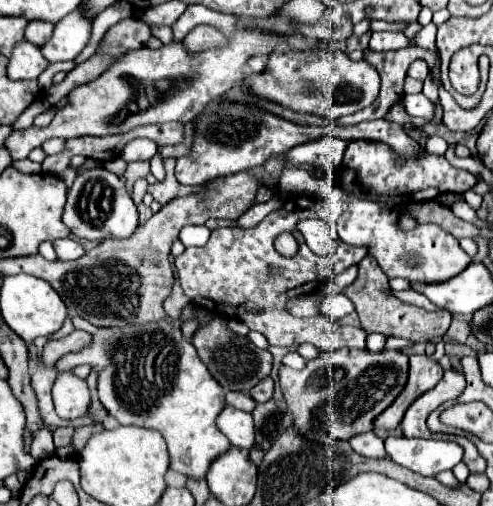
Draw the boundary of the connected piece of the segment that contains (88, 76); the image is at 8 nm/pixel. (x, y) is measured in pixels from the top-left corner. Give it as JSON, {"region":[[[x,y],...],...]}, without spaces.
{"region":[[[131,17],[115,23],[105,33],[99,49],[91,59],[69,71],[59,85],[51,85],[51,89],[47,91],[47,101],[51,105],[59,103],[67,97],[67,93],[71,93],[71,89],[75,89],[75,85],[93,81],[95,77],[99,77],[99,73],[103,73],[103,69],[107,69],[107,65],[111,65],[111,61],[115,61],[115,57],[119,57],[119,53],[127,53],[127,49],[141,49],[149,41],[149,37],[149,25],[141,19]]]}

